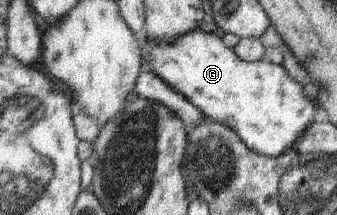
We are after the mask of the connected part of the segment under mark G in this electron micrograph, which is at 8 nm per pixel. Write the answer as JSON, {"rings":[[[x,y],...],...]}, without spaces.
{"rings":[[[201,27],[178,36],[173,43],[160,42],[158,45],[145,36],[139,36],[138,41],[143,61],[150,65],[150,71],[155,76],[193,103],[205,117],[234,130],[246,147],[259,154],[278,156],[284,153],[285,149],[293,147],[300,134],[314,122],[316,102],[304,93],[302,85],[294,81],[282,65],[273,64],[267,59],[259,62],[244,61],[222,38],[204,32]]]}

